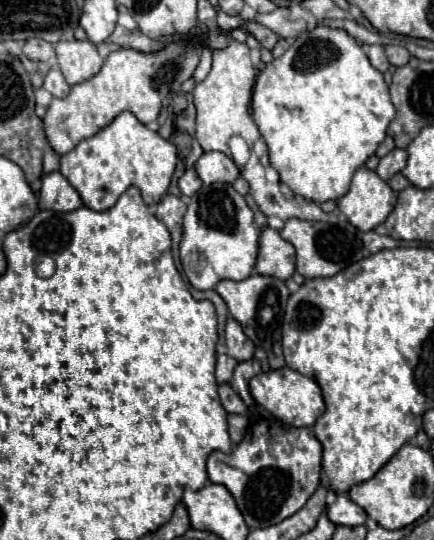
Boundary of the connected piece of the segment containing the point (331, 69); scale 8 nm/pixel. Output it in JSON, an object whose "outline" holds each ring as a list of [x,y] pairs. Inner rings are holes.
{"outline":[[[316,25],[312,31],[302,33],[284,55],[272,59],[272,63],[258,73],[252,93],[252,117],[260,135],[268,143],[270,163],[280,173],[280,181],[296,195],[318,203],[330,199],[336,201],[346,193],[354,171],[360,169],[384,141],[394,115],[396,111],[384,75],[370,65],[360,43],[344,29],[332,29],[326,25]]]}

